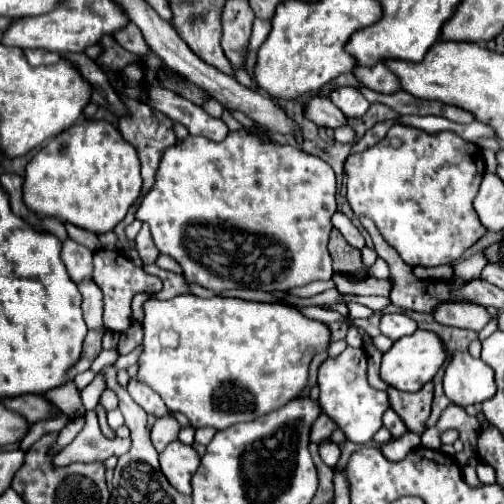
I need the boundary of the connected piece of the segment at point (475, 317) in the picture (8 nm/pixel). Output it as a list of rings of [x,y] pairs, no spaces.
[[[443,303],[441,309],[433,313],[433,317],[441,325],[471,329],[475,333],[479,333],[491,321],[491,315],[485,307],[477,307],[471,303]]]

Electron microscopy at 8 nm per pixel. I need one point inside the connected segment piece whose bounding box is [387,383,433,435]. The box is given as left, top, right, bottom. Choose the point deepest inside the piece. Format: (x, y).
(413, 408)

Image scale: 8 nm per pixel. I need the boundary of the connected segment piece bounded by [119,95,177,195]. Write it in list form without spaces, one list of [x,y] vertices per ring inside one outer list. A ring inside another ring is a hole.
[[[121,95],[121,101],[127,107],[127,113],[119,117],[119,131],[123,133],[123,137],[131,145],[135,145],[135,149],[139,153],[141,177],[143,177],[143,191],[141,193],[145,195],[149,189],[153,189],[155,173],[157,173],[157,167],[161,163],[161,157],[163,157],[165,149],[169,149],[169,147],[173,147],[177,143],[177,135],[173,131],[173,121],[167,115],[155,111],[151,105],[143,103],[143,101],[137,101],[137,99],[129,99],[125,95]]]

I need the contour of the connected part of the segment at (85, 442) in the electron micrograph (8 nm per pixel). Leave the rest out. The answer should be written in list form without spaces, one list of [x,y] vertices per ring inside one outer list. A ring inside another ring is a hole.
[[[97,411],[85,413],[85,427],[81,433],[61,451],[55,455],[53,465],[69,465],[75,461],[105,461],[111,455],[123,455],[131,449],[131,439],[107,439],[103,437],[97,421]]]

